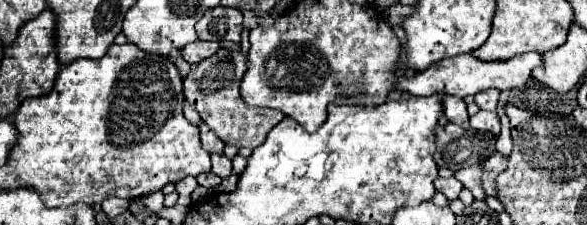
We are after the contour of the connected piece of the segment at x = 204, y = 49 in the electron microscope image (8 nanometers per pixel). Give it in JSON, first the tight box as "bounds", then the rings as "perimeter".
{"bounds":[181,41,221,65],"perimeter":[[[195,41],[191,45],[185,45],[181,53],[183,53],[183,59],[193,65],[193,63],[197,63],[201,59],[207,59],[207,57],[215,55],[219,47],[221,45],[219,43],[213,43],[213,41]]]}

